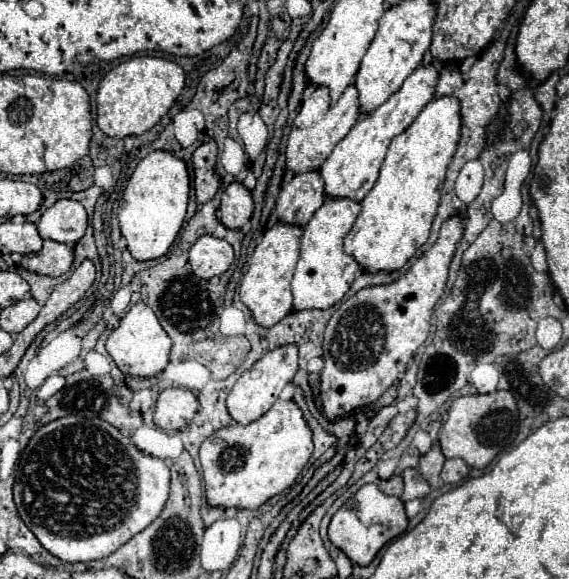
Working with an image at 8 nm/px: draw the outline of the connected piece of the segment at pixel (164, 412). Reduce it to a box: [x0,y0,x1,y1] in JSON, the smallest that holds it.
[154,387,200,431]

